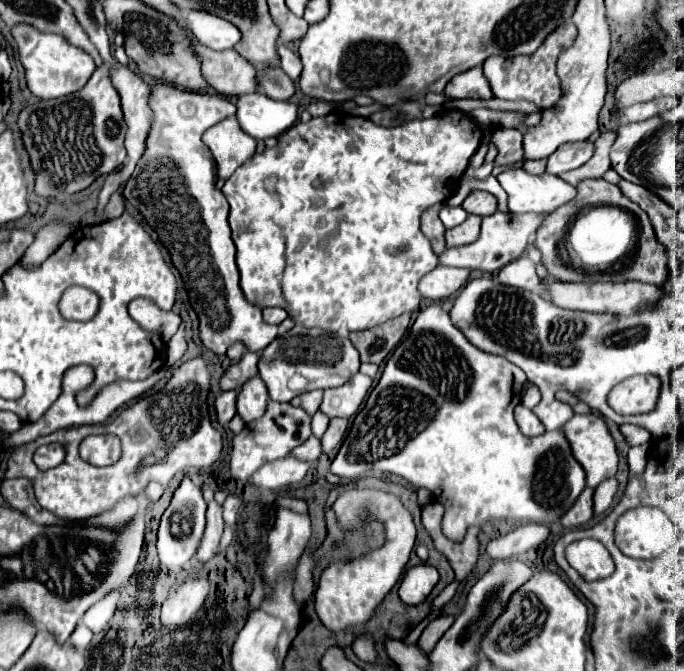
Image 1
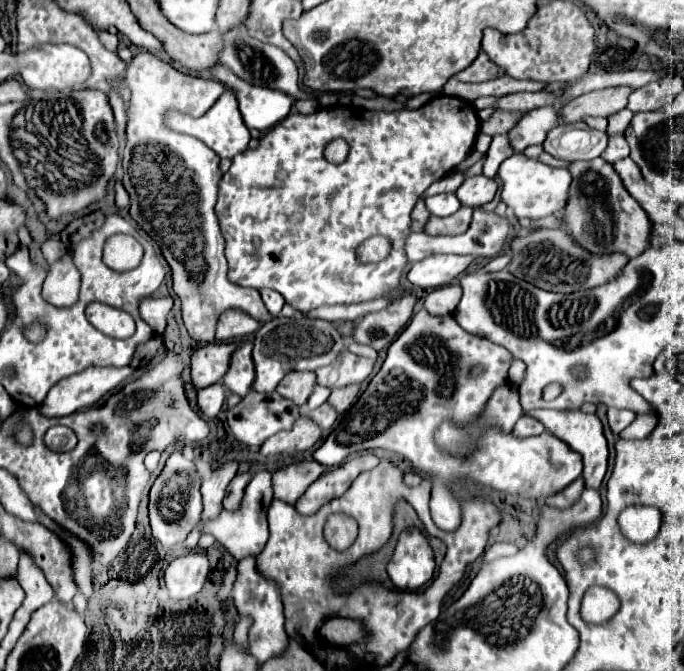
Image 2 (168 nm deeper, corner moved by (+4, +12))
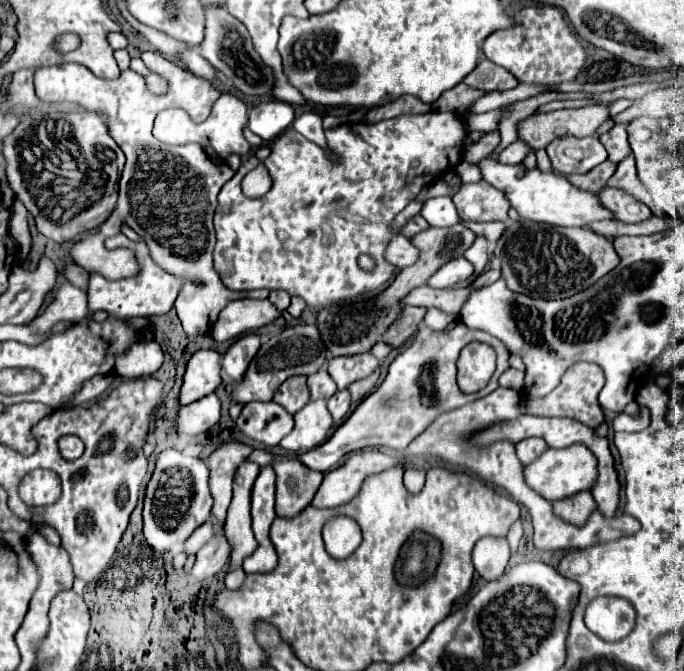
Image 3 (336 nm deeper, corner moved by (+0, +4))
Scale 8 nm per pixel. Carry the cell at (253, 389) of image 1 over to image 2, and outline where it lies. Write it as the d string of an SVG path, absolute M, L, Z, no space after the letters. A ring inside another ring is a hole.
M245 342L243 346L237 348L237 352L233 352L229 372L225 374L225 386L233 394L245 396L251 390L251 384L253 384L253 378L255 378L255 366L253 366L251 350L253 350L253 344Z

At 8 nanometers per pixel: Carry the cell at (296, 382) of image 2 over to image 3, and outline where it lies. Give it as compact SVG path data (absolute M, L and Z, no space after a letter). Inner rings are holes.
M293 376L281 384L281 388L275 394L275 402L281 404L289 414L295 414L309 402L309 388L305 376Z

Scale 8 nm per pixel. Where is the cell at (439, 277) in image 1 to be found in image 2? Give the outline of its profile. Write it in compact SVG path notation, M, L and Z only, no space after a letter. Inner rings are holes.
M437 254L413 264L407 278L417 288L433 290L433 288L451 284L461 272L467 270L471 262L473 262L473 256Z

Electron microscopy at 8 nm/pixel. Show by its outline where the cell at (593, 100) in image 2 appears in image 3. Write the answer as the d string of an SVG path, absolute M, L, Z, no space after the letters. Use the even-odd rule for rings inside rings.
M605 104L533 114L519 122L519 138L531 144L533 150L539 150L561 136L593 136L595 130L609 118L609 106Z

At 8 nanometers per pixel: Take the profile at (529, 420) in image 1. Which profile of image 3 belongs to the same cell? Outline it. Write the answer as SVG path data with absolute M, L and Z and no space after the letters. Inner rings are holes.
M525 438L517 444L517 456L521 460L521 464L529 464L533 462L543 450L547 448L547 442L543 438Z

